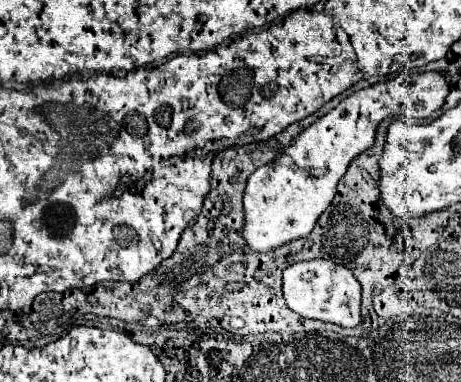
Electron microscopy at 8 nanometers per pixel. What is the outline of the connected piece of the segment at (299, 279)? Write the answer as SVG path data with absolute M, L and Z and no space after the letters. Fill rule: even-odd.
M301 261L283 271L283 295L287 307L301 317L355 327L361 321L361 285L353 273L333 261ZM331 307L331 309L329 309Z

